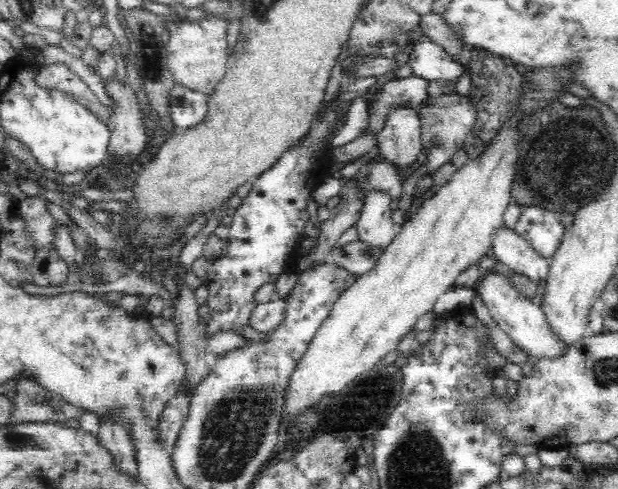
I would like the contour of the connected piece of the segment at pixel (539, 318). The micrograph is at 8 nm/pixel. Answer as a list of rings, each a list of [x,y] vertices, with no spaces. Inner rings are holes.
[[[503,270],[485,272],[482,287],[478,290],[491,313],[492,320],[528,357],[533,356],[539,360],[563,360],[573,348],[573,344],[565,341],[565,338],[561,338],[561,334],[557,333],[557,329],[553,329],[552,322],[541,306],[511,287],[511,283],[505,279],[505,273]]]

